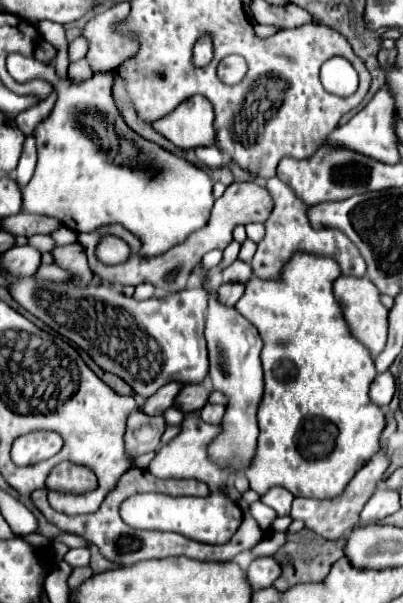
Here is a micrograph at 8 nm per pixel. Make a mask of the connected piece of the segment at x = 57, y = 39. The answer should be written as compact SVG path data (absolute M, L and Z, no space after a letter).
M42 20L36 24L40 36L50 42L54 48L56 48L56 58L54 58L54 66L60 74L66 74L68 70L68 40L66 40L66 34L64 34L64 26L56 24L56 22L50 22L50 20Z

